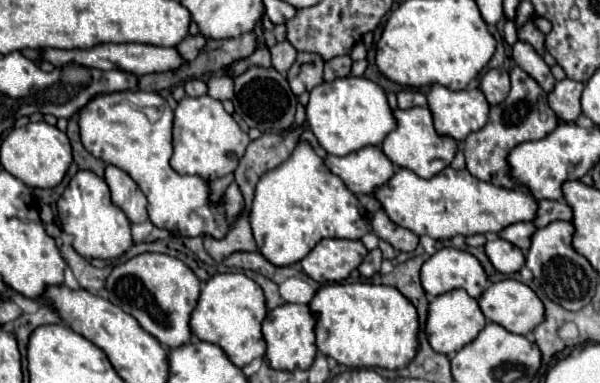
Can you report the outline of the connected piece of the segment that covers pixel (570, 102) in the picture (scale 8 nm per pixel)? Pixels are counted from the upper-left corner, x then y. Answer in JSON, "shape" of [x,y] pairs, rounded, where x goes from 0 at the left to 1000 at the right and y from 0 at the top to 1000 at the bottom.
{"shape":[[[952,204],[928,214],[925,235],[912,256],[915,256],[918,287],[928,298],[932,313],[958,319],[965,308],[965,298],[968,298],[968,272],[965,272],[968,240],[972,240],[972,214],[962,214]]]}

